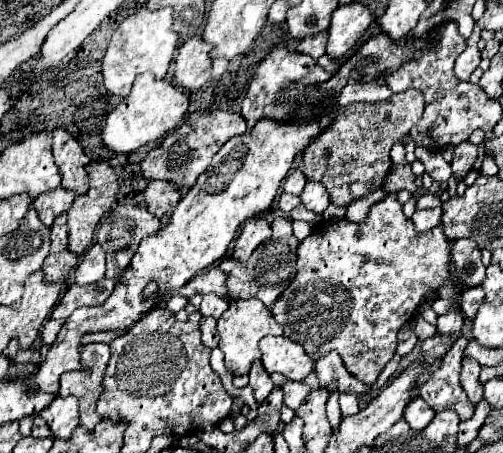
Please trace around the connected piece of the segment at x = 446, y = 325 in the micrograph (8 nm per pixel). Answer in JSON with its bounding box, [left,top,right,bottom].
[437,310,463,336]

